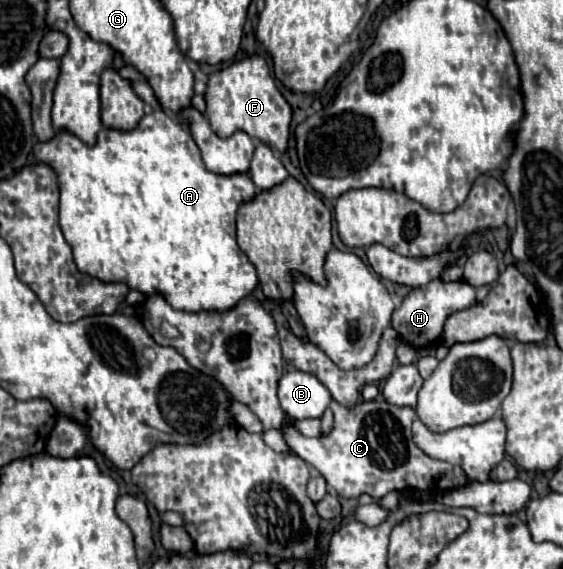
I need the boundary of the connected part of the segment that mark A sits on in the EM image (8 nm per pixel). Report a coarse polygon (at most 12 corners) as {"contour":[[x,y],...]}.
{"contour":[[163,110],[35,146],[83,274],[227,312],[243,174]]}

